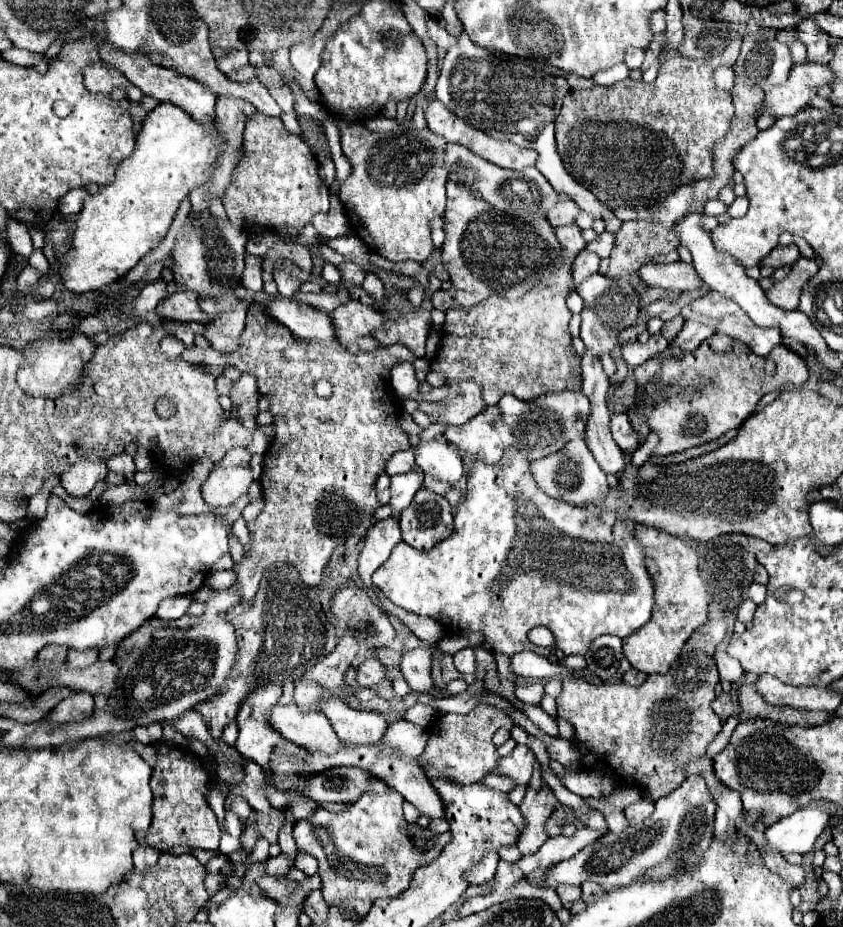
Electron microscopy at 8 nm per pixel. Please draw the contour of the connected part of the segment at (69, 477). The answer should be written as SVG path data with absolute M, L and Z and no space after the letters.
M78 460L74 466L70 466L62 476L62 486L72 496L88 496L96 482L102 482L108 474L108 468L104 462L92 462L92 460Z

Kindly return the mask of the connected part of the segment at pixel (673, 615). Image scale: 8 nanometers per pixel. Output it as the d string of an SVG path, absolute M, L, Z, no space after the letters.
M642 524L634 528L634 538L644 548L646 570L654 582L656 596L650 624L644 624L638 632L634 632L634 636L626 636L624 654L628 662L640 672L666 674L670 664L678 658L684 642L708 618L706 586L698 574L698 556L684 540Z

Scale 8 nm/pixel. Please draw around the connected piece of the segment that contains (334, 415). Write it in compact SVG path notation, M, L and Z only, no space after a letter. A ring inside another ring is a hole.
M252 304L248 308L248 316L246 316L246 328L242 332L242 336L238 338L238 348L228 356L228 366L240 370L242 374L248 372L256 378L256 384L258 384L258 392L270 402L270 412L274 416L274 442L270 444L268 452L264 454L264 468L262 468L262 476L260 476L260 486L262 486L262 498L264 498L264 508L262 512L258 514L258 518L252 522L252 526L248 526L250 530L250 542L252 546L250 548L244 548L244 556L238 564L234 564L234 574L236 574L236 582L230 586L230 588L236 588L238 596L242 600L252 600L256 596L256 590L258 590L258 584L264 576L264 564L270 566L272 562L290 562L298 574L302 576L302 580L306 584L314 584L314 586L320 586L322 584L322 572L324 572L324 566L332 554L332 550L336 548L338 542L346 540L348 536L360 536L364 538L366 532L370 532L370 526L374 526L374 510L380 506L378 498L376 498L376 480L378 480L378 474L384 472L386 468L386 462L392 458L394 452L398 450L408 450L410 448L410 442L408 442L408 434L402 432L398 420L400 420L400 412L394 412L394 410L400 410L400 408L394 408L398 406L396 398L390 396L390 392L384 392L388 390L388 382L384 380L382 374L386 374L388 370L392 370L394 364L398 364L400 360L396 360L388 348L378 348L376 352L358 352L358 354L352 354L348 352L342 344L316 344L316 342L306 342L306 340L300 340L296 338L286 326L282 326L278 320L266 316L266 310L262 308L262 304ZM320 378L326 378L330 384L332 384L332 396L330 398L318 398L316 392L314 392L314 384L320 380Z

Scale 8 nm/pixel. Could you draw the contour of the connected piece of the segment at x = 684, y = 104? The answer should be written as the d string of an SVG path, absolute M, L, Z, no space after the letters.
M674 56L662 62L658 78L652 84L626 78L612 86L594 86L572 90L556 118L556 148L568 174L592 190L592 194L610 208L644 208L644 204L662 202L690 180L712 176L714 146L730 130L734 104L728 92L716 88L712 66L706 60L688 60Z

